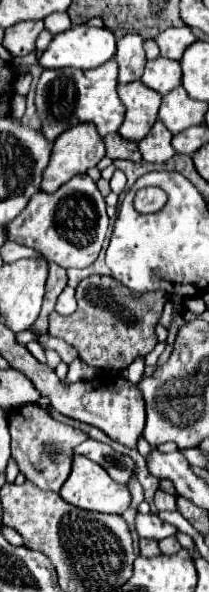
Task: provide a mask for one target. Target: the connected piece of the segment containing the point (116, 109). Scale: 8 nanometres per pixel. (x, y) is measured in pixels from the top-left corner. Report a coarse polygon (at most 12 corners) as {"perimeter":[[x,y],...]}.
{"perimeter":[[115,59],[45,69],[35,105],[55,141],[71,125],[117,131],[125,107]]}

